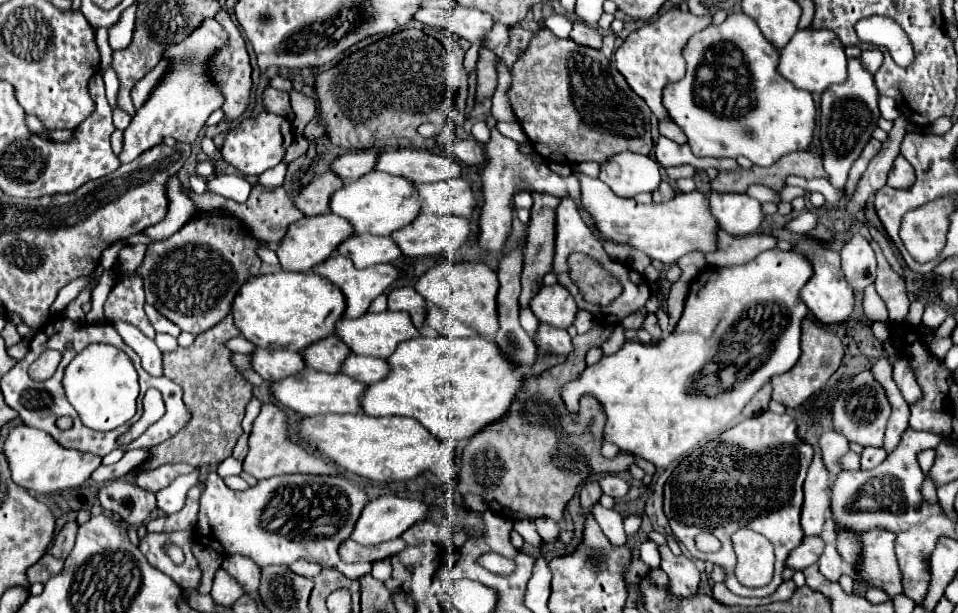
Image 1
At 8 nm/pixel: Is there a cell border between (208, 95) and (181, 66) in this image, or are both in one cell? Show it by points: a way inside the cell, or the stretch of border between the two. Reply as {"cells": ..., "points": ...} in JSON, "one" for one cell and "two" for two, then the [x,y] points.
{"cells":"one","points":[[196,83]]}

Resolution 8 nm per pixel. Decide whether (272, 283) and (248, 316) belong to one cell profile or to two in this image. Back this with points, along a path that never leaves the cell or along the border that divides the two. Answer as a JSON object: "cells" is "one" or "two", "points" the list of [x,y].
{"cells":"one","points":[[262,280],[242,309]]}

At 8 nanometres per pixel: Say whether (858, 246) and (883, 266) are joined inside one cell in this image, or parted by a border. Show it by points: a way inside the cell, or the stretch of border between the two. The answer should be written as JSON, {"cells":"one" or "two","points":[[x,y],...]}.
{"cells":"two","points":[[869,238],[870,244],[874,249],[875,257],[877,260],[877,276],[875,279],[875,283]]}

